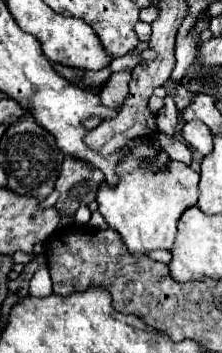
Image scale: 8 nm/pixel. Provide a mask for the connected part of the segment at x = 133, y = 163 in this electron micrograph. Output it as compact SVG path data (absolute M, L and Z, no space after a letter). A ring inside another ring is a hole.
M139 137L135 153L119 163L119 185L99 185L97 203L99 213L111 229L115 229L131 253L147 253L155 249L171 249L177 235L177 221L181 213L197 203L199 173L189 165L171 161L167 169L151 169L151 157L159 153L159 141L153 137ZM147 157L147 161L141 161Z

